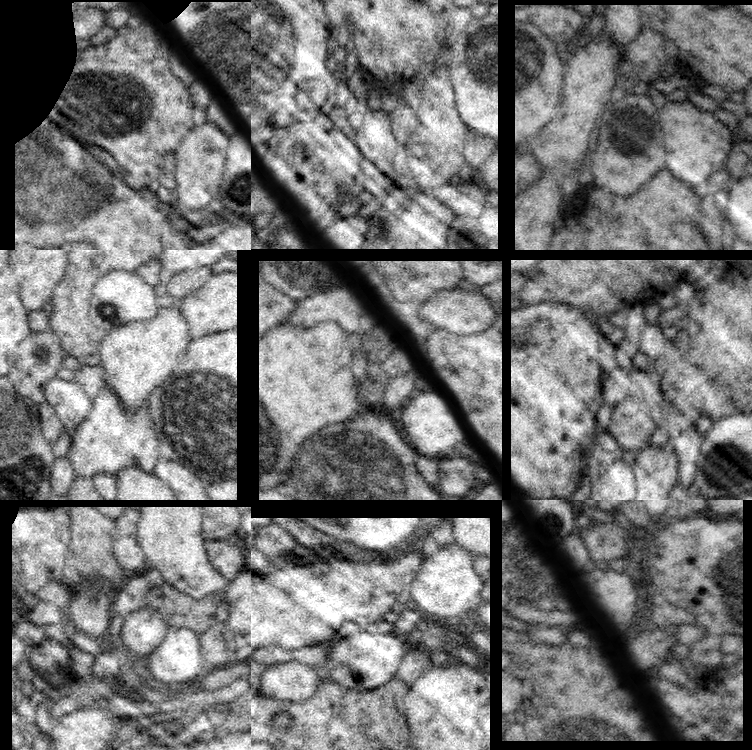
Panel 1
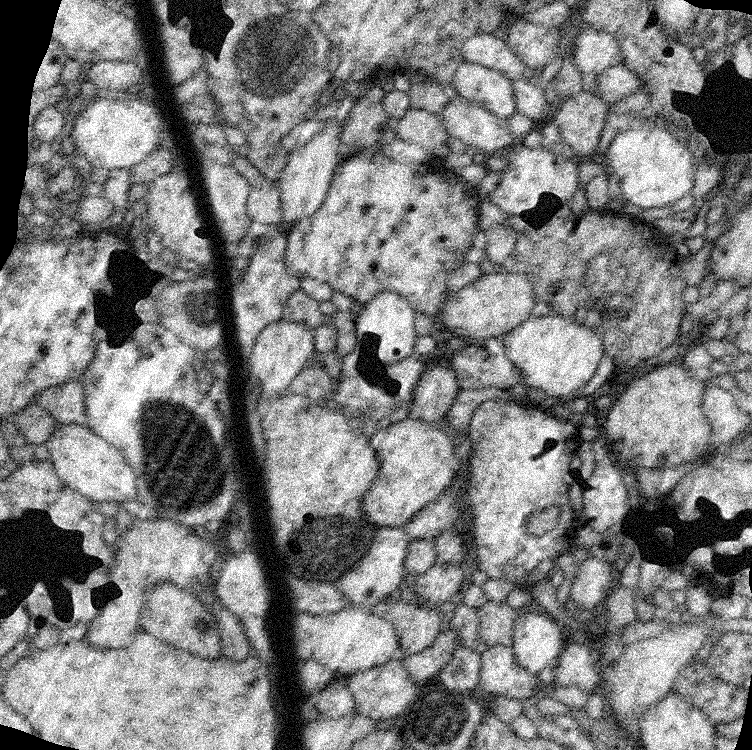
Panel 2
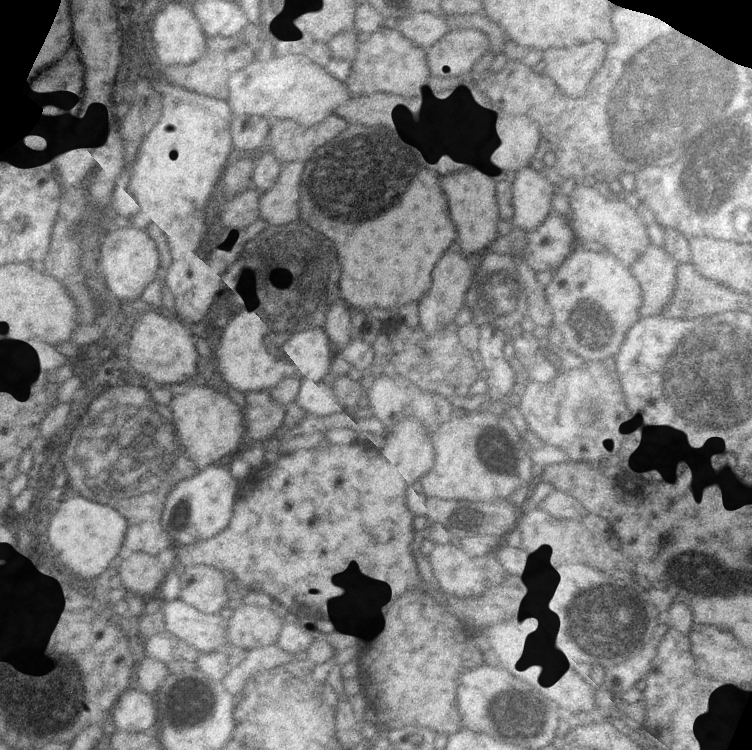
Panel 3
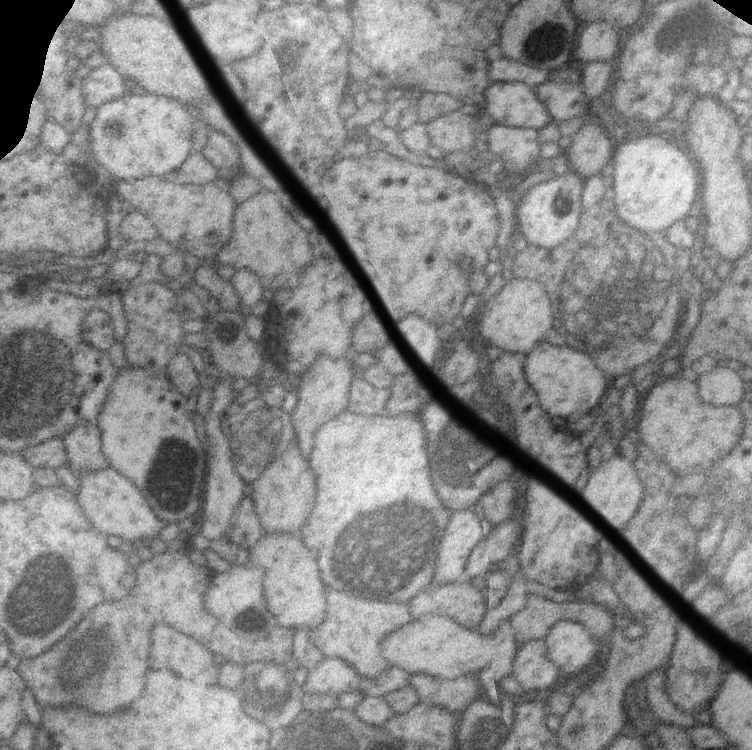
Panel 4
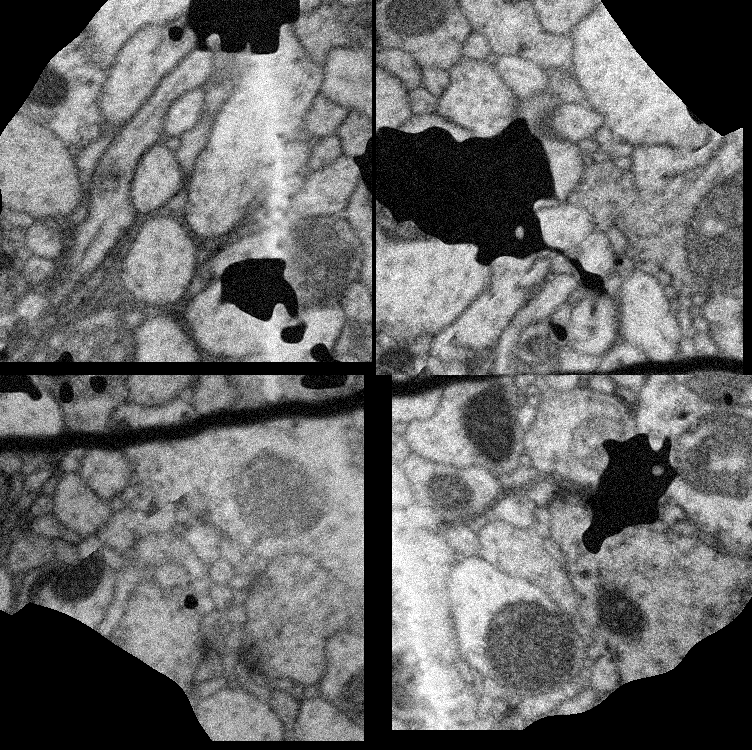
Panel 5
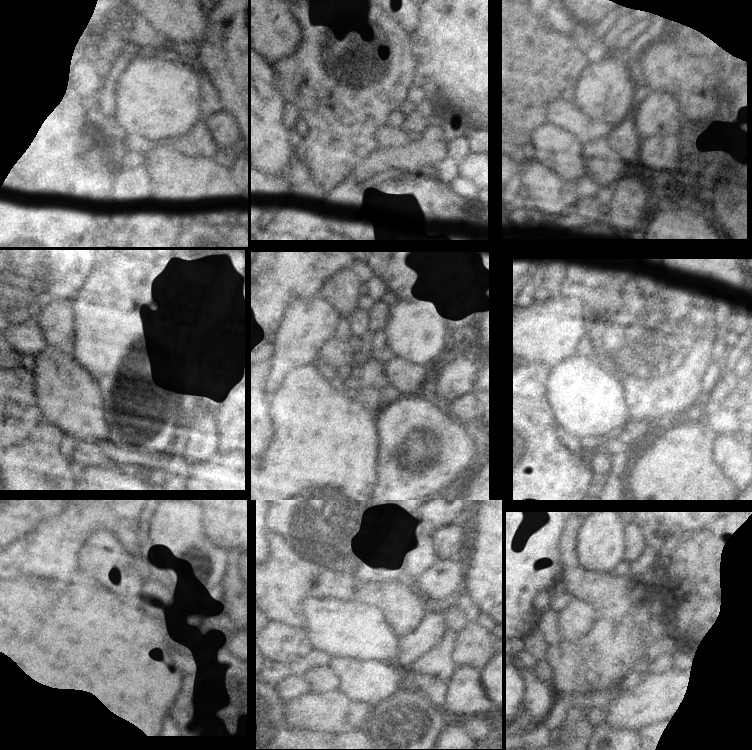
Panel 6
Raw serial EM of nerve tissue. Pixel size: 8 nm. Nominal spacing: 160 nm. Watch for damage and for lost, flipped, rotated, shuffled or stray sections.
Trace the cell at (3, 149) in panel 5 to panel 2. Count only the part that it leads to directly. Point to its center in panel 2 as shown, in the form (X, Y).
(657, 423)

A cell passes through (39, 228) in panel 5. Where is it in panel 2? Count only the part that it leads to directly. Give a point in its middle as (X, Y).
(722, 411)

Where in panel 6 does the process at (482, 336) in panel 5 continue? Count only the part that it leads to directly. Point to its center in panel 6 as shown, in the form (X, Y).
(305, 326)

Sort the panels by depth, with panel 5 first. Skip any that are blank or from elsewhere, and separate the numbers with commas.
5, 3, 1, 4, 6, 2

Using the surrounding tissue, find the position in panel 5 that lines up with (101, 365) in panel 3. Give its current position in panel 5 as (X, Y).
(101, 267)

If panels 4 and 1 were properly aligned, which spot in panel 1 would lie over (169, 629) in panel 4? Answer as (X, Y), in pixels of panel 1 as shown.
(105, 237)

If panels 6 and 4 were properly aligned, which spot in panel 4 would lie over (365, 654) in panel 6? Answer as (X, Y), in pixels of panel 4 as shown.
(426, 666)

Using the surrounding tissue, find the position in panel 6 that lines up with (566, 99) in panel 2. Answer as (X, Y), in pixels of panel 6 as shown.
(620, 162)

